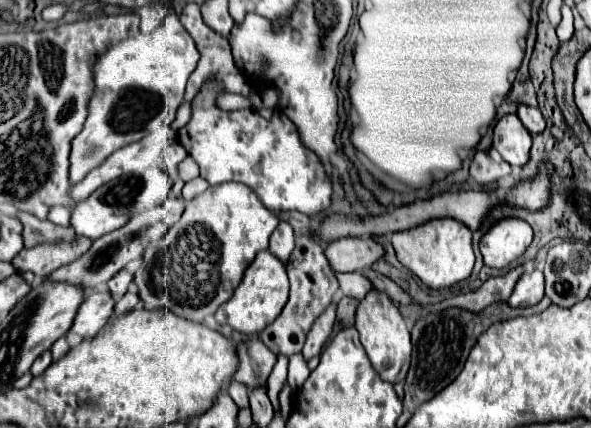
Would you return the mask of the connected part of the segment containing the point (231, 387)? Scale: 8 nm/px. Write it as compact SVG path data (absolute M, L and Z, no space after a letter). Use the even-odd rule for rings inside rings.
M230 381L228 383L228 395L234 399L234 403L238 405L238 407L248 407L250 403L248 403L248 387L244 385L244 383L238 383L238 381Z

